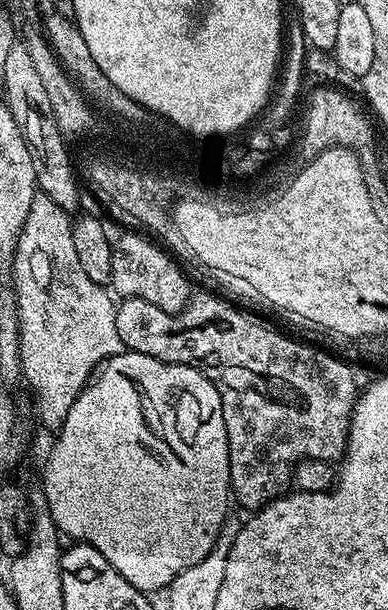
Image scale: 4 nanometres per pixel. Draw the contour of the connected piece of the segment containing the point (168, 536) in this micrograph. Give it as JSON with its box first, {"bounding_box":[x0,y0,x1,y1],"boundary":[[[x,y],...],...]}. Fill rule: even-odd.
{"bounding_box":[40,351,232,594],"boundary":[[[122,351],[119,356],[109,357],[97,369],[96,375],[87,384],[86,389],[72,402],[72,410],[64,418],[61,428],[57,429],[54,445],[50,448],[50,457],[42,468],[42,485],[40,491],[46,499],[46,511],[49,512],[59,533],[63,537],[71,536],[74,542],[90,544],[136,590],[147,594],[155,594],[169,589],[177,575],[184,570],[196,566],[202,559],[208,557],[209,552],[216,546],[222,523],[226,520],[228,509],[232,504],[232,489],[230,486],[230,455],[228,454],[228,434],[224,426],[224,410],[222,399],[216,386],[204,373],[183,364],[173,364],[152,358],[148,354]]]}

